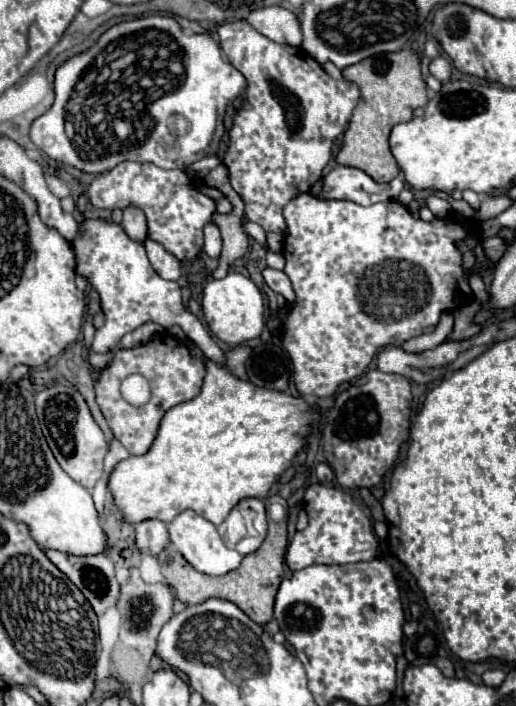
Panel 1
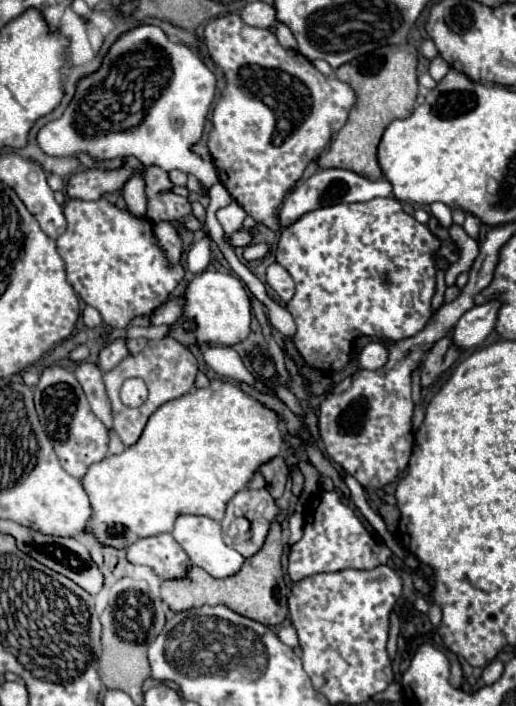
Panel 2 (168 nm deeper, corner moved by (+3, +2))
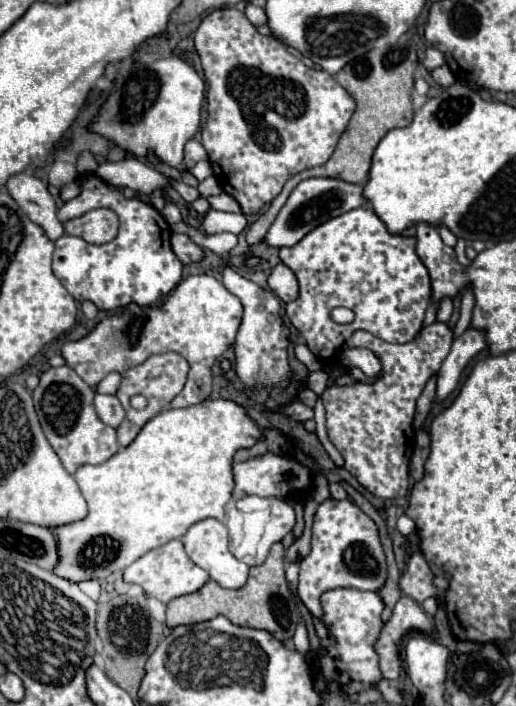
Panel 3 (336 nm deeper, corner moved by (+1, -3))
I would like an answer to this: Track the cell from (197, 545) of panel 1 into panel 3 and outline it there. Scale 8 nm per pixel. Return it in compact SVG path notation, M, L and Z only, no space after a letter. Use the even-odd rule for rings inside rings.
M205 518L197 524L193 524L187 534L181 538L189 558L201 566L203 570L209 572L211 580L215 580L217 584L221 584L223 588L241 588L245 586L247 582L247 576L249 576L249 566L243 564L241 560L237 560L231 552L229 552L229 536L227 536L227 526L215 518Z

